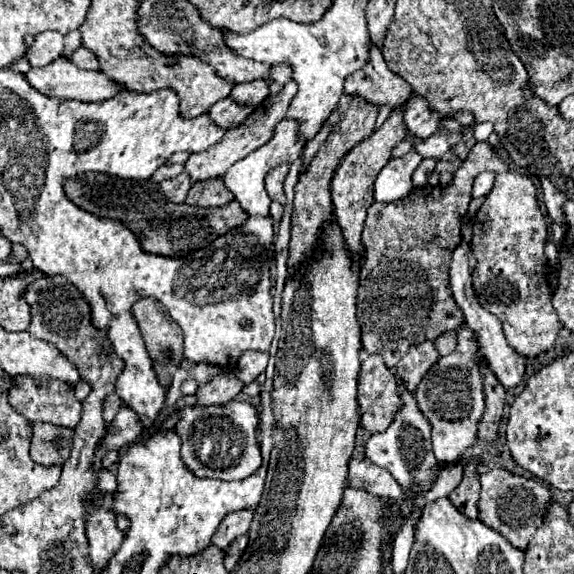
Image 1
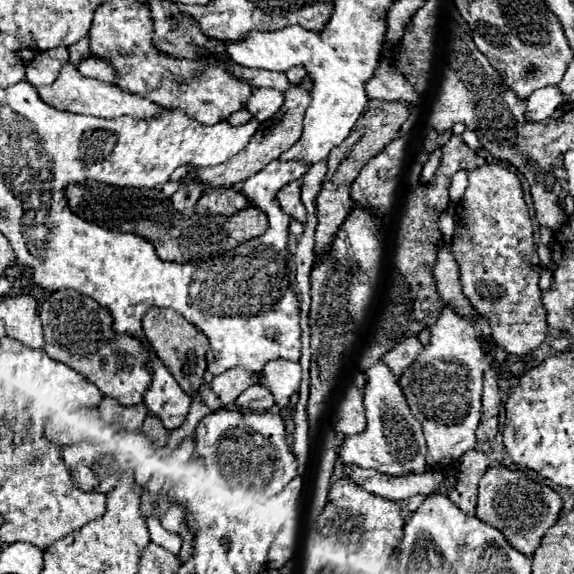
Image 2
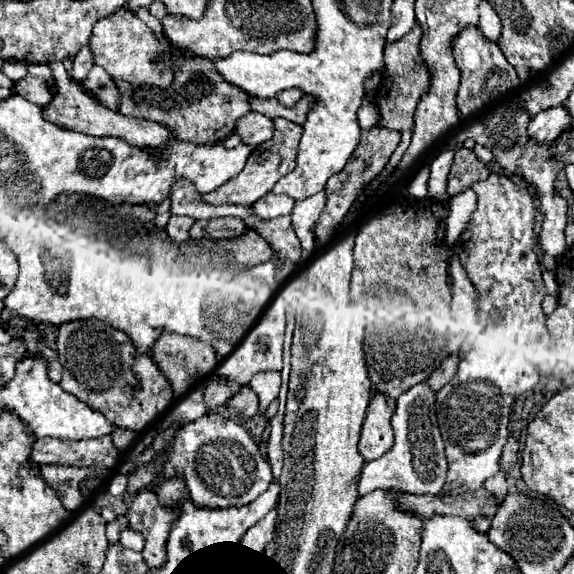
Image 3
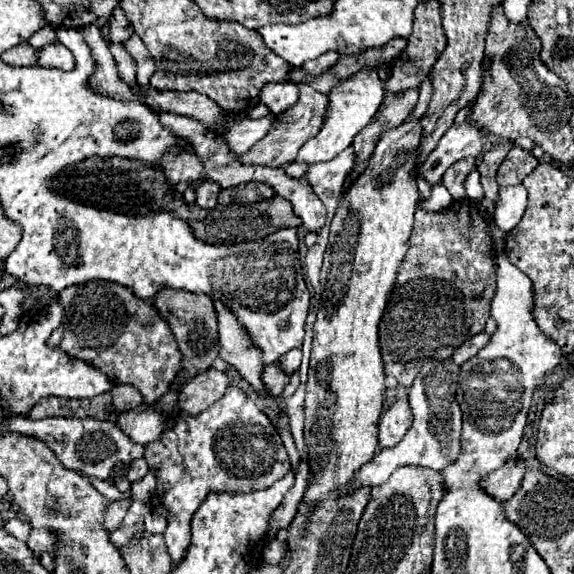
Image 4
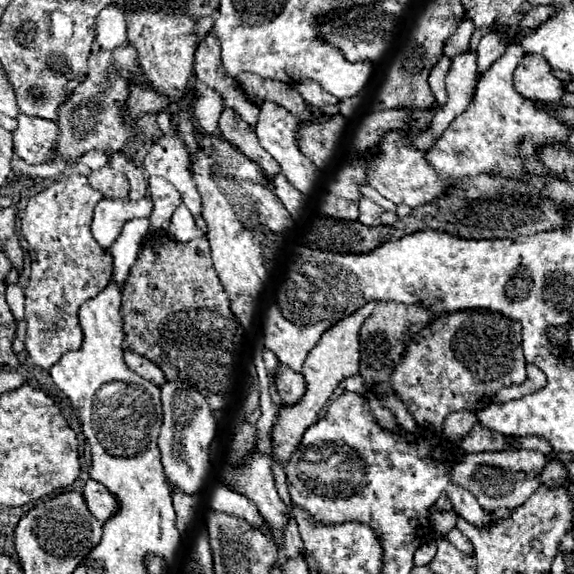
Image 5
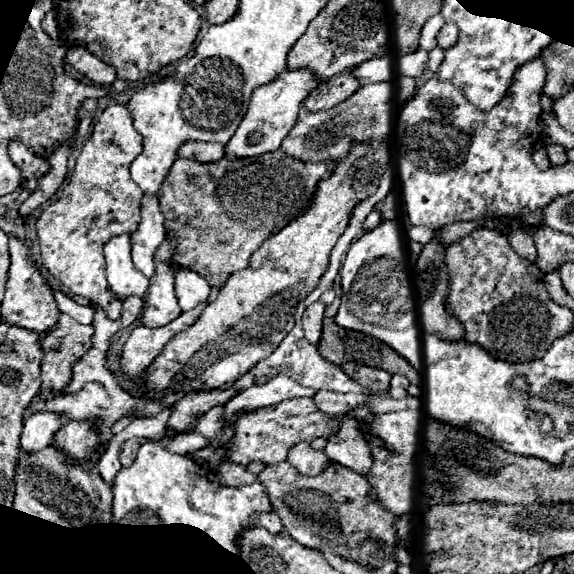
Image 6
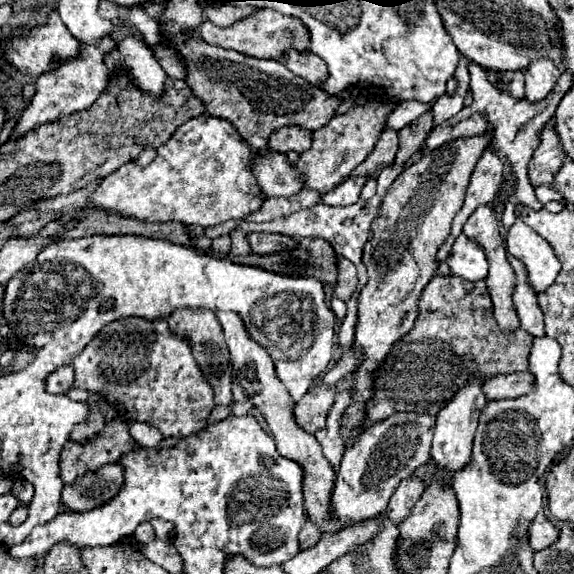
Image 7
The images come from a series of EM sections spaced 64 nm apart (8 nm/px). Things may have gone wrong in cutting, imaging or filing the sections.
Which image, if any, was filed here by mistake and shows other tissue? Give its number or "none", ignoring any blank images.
none

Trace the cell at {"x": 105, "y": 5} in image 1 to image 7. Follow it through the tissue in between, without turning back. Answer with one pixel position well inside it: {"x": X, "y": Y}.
{"x": 258, "y": 97}

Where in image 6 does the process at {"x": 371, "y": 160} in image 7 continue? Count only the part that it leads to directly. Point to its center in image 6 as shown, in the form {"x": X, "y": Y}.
{"x": 212, "y": 423}

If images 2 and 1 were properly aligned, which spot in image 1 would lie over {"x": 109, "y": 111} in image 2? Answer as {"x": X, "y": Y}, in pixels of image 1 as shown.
{"x": 101, "y": 97}

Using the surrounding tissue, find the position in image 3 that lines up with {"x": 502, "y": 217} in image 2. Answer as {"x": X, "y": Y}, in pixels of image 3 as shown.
{"x": 505, "y": 233}

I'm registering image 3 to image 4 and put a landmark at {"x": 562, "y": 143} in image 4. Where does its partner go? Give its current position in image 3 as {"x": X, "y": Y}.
{"x": 513, "y": 149}

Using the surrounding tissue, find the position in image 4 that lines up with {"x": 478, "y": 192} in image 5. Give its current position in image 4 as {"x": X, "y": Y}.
{"x": 113, "y": 165}

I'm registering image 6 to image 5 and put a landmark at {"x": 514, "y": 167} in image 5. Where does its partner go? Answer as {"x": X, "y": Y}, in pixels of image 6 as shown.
{"x": 458, "y": 499}

